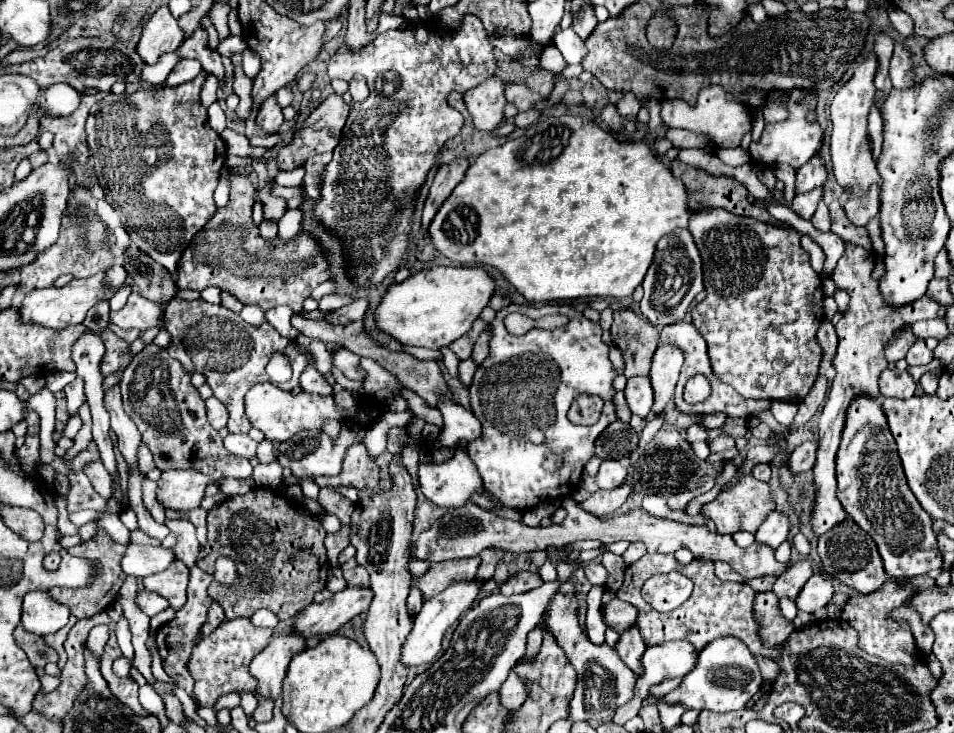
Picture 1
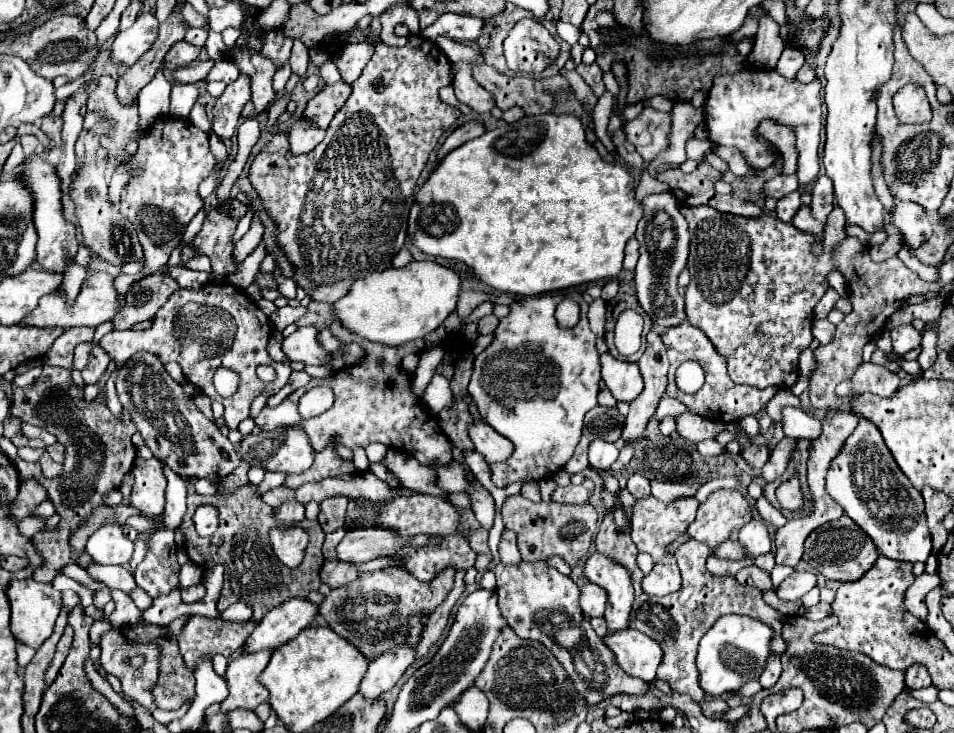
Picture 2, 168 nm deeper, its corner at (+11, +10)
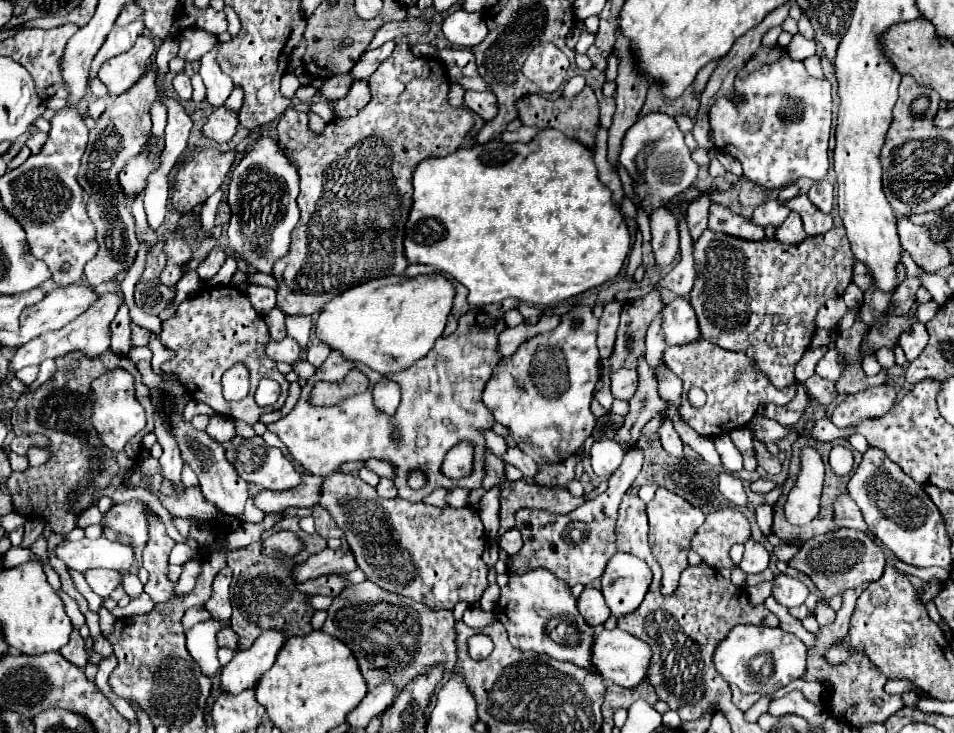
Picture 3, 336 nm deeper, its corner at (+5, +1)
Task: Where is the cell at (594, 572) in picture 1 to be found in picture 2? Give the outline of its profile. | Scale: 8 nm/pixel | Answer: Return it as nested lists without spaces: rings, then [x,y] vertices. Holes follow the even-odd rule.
[[[592,553],[586,559],[584,575],[588,581],[600,585],[608,593],[606,601],[606,621],[608,631],[620,631],[628,627],[632,601],[634,601],[634,587],[632,587],[632,573],[602,553]]]

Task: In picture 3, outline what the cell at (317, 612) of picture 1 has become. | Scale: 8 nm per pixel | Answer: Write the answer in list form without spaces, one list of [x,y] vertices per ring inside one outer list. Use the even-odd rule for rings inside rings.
[[[264,632],[264,636],[256,638],[252,648],[236,652],[232,662],[220,670],[220,688],[224,692],[238,694],[254,686],[254,682],[258,682],[274,664],[288,638],[290,636],[280,636],[280,632]]]

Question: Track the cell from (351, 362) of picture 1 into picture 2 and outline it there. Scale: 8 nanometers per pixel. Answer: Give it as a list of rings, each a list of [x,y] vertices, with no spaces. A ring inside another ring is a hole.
[[[298,327],[292,335],[284,337],[282,351],[288,361],[300,361],[304,365],[324,365],[330,361],[330,353],[324,351],[316,339],[318,329]]]

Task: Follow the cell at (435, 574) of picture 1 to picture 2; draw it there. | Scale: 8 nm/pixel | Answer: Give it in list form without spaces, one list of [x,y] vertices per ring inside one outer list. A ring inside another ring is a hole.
[[[400,567],[360,573],[354,583],[332,589],[330,595],[324,597],[320,603],[320,615],[326,619],[330,629],[348,639],[368,661],[372,661],[382,653],[406,643],[410,617],[418,615],[422,617],[422,623],[426,623],[430,613],[446,599],[452,585],[454,571],[442,571],[434,583],[418,583],[418,579]]]

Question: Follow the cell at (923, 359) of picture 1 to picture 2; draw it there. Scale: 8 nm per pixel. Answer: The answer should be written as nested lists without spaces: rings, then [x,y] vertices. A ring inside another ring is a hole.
[[[910,323],[898,325],[898,327],[892,329],[892,347],[900,355],[904,355],[906,351],[918,347],[920,345],[920,339],[922,339],[922,335]]]

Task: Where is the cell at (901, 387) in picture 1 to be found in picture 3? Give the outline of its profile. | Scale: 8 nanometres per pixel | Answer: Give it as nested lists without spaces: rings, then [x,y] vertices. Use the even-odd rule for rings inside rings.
[[[890,384],[872,386],[856,394],[848,394],[834,410],[832,410],[832,422],[840,428],[858,424],[866,418],[878,418],[886,414],[896,402],[896,388]]]

